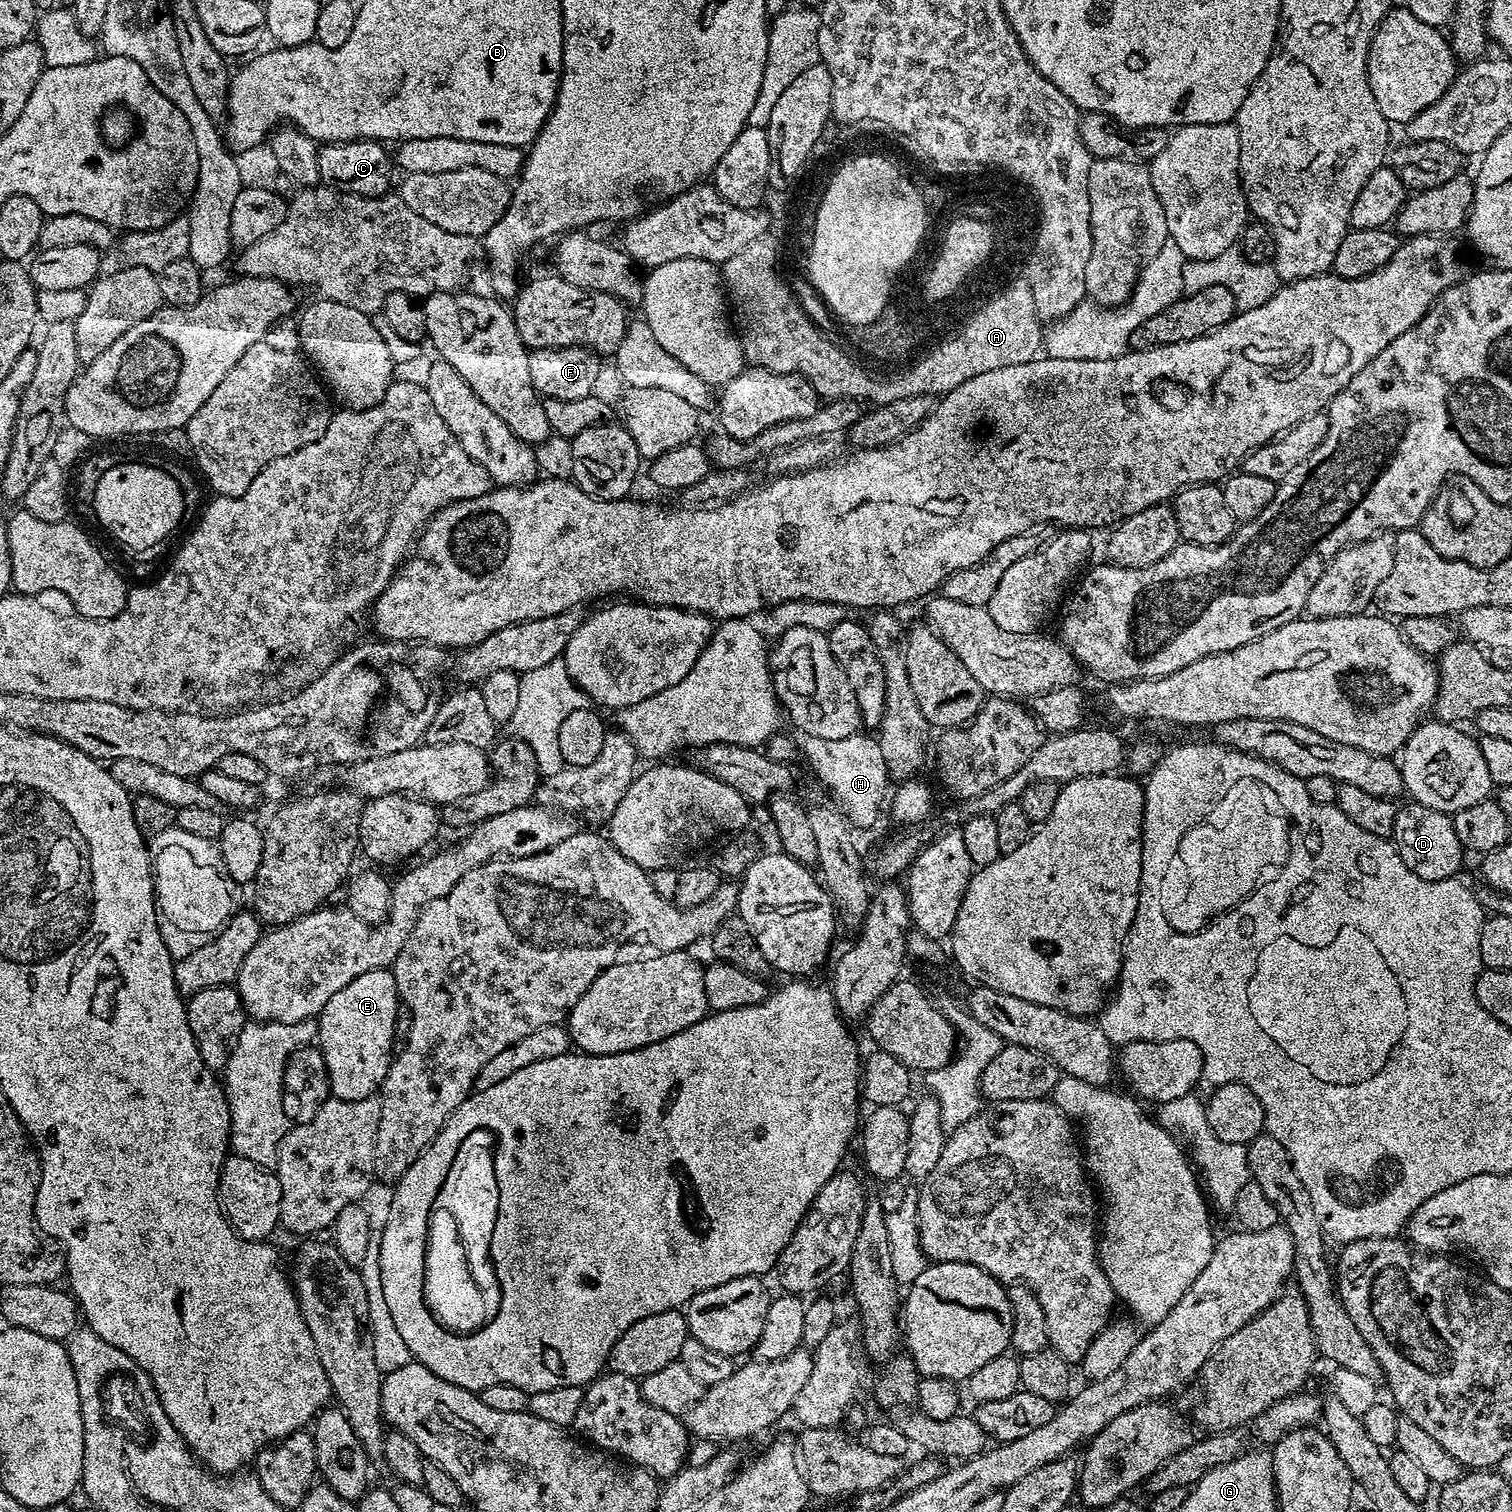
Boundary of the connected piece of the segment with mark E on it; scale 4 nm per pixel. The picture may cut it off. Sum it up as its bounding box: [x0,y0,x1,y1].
[318,968,396,1100]

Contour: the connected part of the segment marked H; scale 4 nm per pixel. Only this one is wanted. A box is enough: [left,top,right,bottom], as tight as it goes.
[804,734,890,829]

